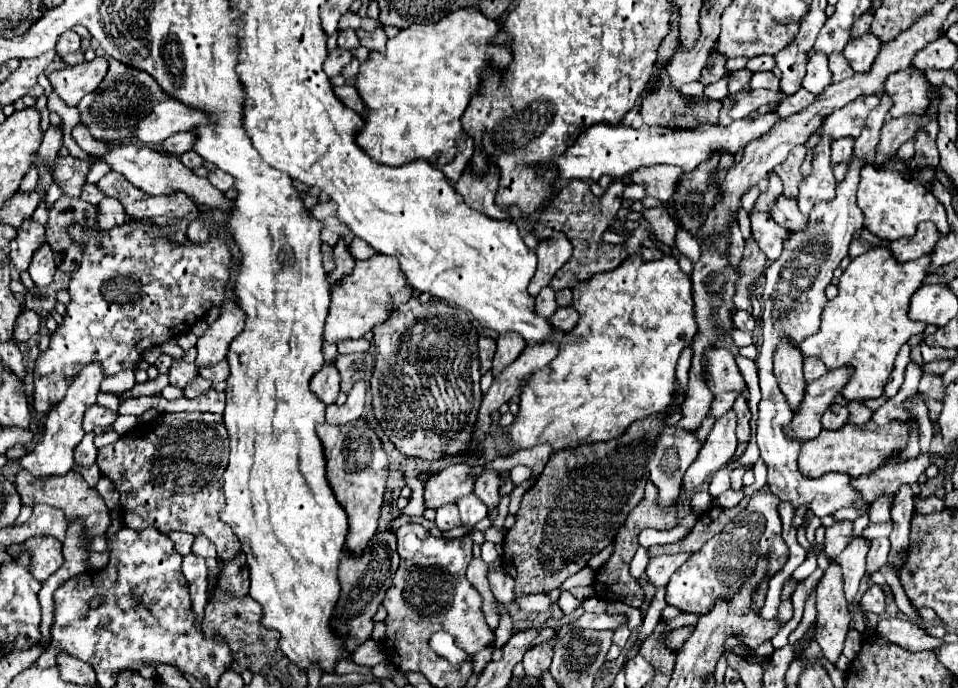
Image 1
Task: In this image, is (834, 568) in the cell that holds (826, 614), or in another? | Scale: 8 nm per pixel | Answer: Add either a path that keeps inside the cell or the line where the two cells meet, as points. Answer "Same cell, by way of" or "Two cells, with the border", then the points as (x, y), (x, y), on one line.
Same cell, by way of (833, 593)

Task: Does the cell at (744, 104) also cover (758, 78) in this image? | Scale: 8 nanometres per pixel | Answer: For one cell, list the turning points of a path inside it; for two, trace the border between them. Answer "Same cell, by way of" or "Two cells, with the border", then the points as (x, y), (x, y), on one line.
Two cells, with the border (749, 88), (753, 90), (781, 90)

